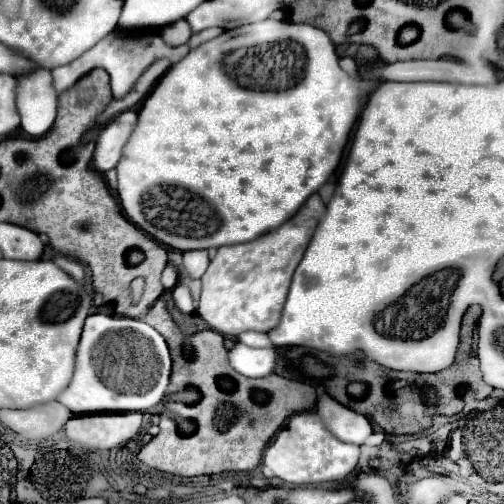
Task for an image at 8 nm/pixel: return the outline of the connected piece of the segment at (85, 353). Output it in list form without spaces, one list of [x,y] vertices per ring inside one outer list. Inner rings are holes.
[[[90,315],[84,323],[82,339],[78,345],[76,353],[76,371],[66,387],[66,391],[58,397],[62,405],[66,405],[70,411],[72,409],[94,409],[94,413],[100,411],[112,411],[112,413],[122,413],[122,411],[148,411],[156,403],[162,401],[166,395],[166,385],[170,377],[170,353],[164,337],[146,325],[140,319],[130,319],[130,317],[116,317],[116,315]]]

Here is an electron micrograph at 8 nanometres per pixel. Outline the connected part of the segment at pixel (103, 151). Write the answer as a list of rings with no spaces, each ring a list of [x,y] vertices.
[[[124,111],[100,131],[96,141],[96,151],[94,151],[96,171],[104,173],[118,165],[118,161],[122,159],[122,147],[126,145],[126,139],[130,139],[130,133],[134,131],[136,121],[138,121],[138,115],[134,111]]]

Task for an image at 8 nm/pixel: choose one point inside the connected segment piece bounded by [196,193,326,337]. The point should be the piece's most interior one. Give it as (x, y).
(244, 288)

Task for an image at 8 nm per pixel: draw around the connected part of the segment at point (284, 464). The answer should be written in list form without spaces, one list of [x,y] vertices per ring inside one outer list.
[[[302,411],[288,419],[288,425],[278,431],[274,441],[266,447],[262,463],[282,481],[292,485],[320,485],[326,481],[346,479],[360,457],[358,445],[348,445],[326,429],[316,411]]]

